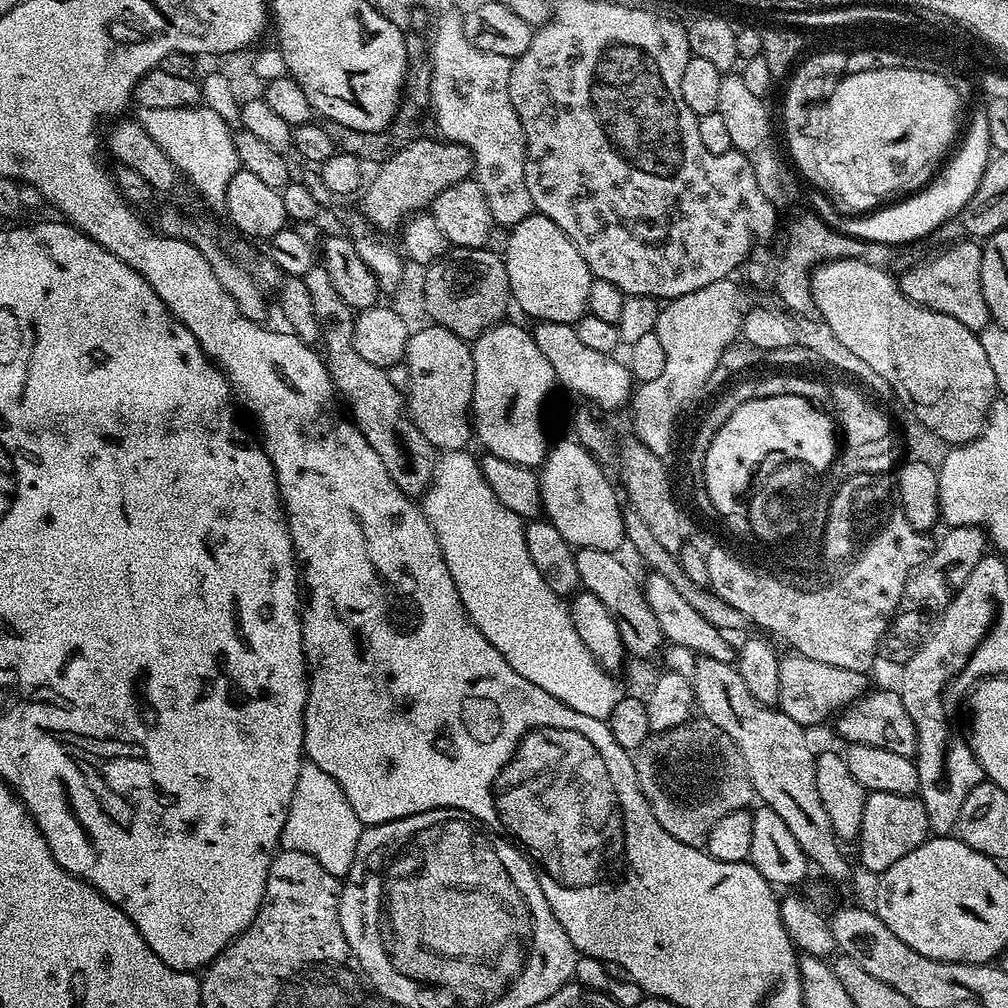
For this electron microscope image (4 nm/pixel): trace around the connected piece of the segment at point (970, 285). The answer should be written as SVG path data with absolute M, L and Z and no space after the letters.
M963 238L957 244L941 250L937 256L916 264L913 268L905 267L899 273L900 289L906 298L916 304L926 306L938 314L958 318L962 326L971 332L980 333L990 323L986 298L982 294L982 247L975 239Z

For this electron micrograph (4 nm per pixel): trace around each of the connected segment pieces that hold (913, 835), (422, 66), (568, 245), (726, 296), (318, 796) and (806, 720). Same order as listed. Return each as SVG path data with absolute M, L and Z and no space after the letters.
M868 792L866 810L862 814L862 830L858 837L860 864L866 871L873 874L884 872L929 836L926 806L916 796Z
M420 34L409 35L405 39L407 46L407 74L405 86L401 95L401 102L397 108L394 119L388 127L382 131L350 130L349 127L329 121L325 128L330 134L337 151L354 154L362 162L381 164L387 161L396 151L405 144L422 140L433 135L435 131L435 119L431 114L433 66L429 43Z
M533 214L511 225L504 265L510 278L515 307L533 316L533 321L575 325L588 312L588 295L594 279L592 271L570 238L566 238L566 234L562 234L550 218Z
M735 279L710 282L702 290L694 290L676 300L667 301L661 307L656 323L655 334L666 350L666 367L662 370L662 380L668 382L668 372L672 372L672 362L688 362L688 350L706 348L706 342L727 342L736 340L741 335L741 309L736 309Z
M305 759L300 766L298 782L294 782L294 798L290 798L290 810L286 814L286 826L280 835L279 847L285 852L298 850L302 854L310 854L322 870L330 870L330 874L343 878L354 862L358 838L364 829L358 814L354 814L350 802L346 802L342 786L338 786L326 770Z
M799 654L784 656L778 666L778 707L794 722L811 726L824 719L835 717L837 713L853 704L869 691L868 676L863 672L842 670L842 666L826 666L826 662L814 662Z

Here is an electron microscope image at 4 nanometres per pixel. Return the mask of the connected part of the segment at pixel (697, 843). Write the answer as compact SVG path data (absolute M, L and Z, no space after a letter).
M689 718L682 726L648 735L631 753L636 781L662 830L686 842L686 846L704 848L710 829L722 814L748 808L754 800L750 774L738 746L714 722Z

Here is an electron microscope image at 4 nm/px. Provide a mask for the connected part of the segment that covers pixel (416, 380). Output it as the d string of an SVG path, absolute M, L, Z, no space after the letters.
M431 323L428 328L409 335L402 362L410 370L406 407L409 416L412 417L412 425L420 431L422 438L426 438L426 442L430 442L430 446L436 449L437 453L465 451L469 447L468 439L471 441L474 436L474 428L470 423L474 394L474 358L469 341Z

